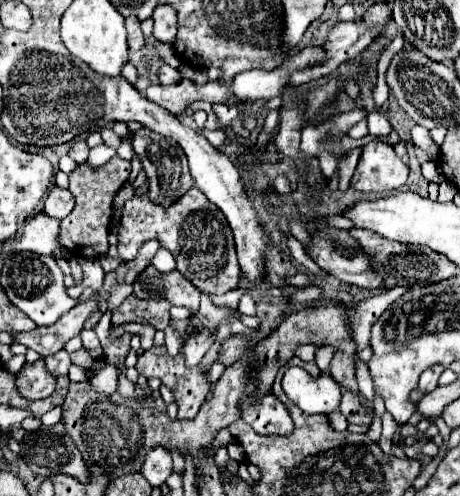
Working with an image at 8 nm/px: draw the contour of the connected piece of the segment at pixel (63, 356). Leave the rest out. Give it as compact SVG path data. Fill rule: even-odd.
M60 350L60 352L56 352L56 354L48 356L48 358L44 358L44 362L46 362L48 372L50 372L54 378L68 376L68 370L70 370L70 366L72 366L70 354L68 354L66 350Z

